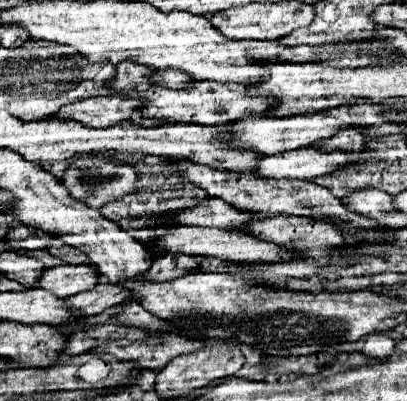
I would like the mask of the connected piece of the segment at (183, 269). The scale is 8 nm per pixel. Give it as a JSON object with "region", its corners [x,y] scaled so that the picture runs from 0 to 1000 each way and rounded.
{"region":[[[405,631],[400,641],[381,646],[376,661],[356,676],[356,696],[351,701],[420,701],[435,691],[450,691],[459,681],[469,681],[484,666],[474,641],[445,636],[445,631]]]}

